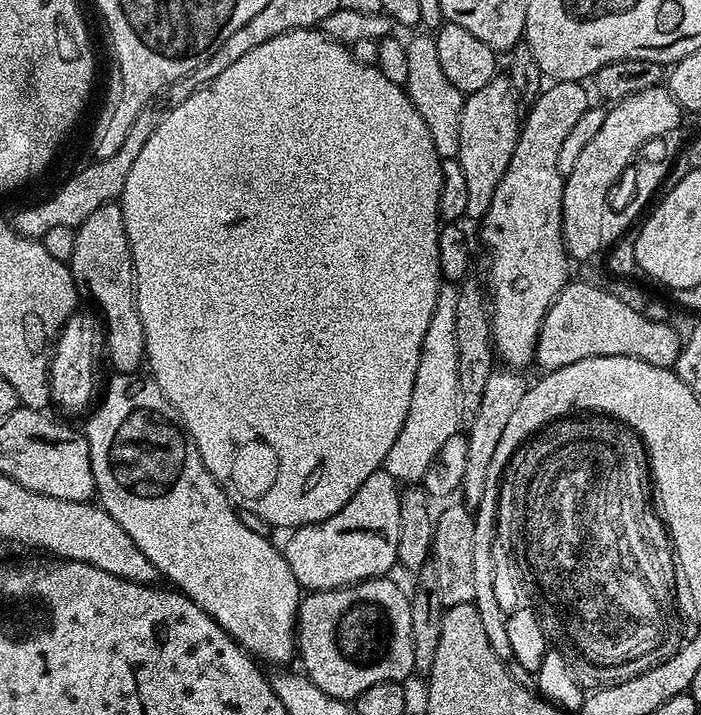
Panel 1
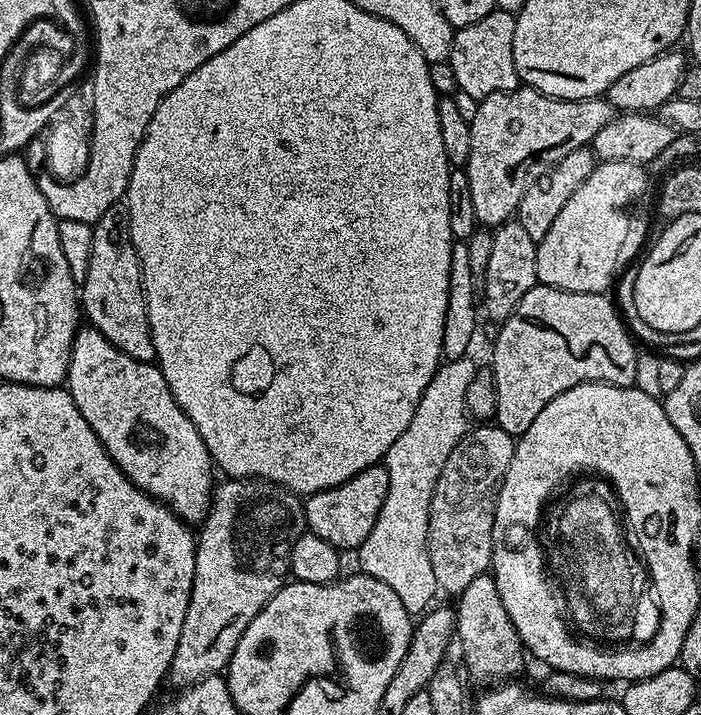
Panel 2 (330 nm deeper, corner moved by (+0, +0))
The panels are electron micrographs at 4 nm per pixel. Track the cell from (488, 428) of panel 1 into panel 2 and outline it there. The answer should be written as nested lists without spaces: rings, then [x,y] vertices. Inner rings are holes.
[[[519,219],[505,220],[492,232],[494,246],[490,250],[490,262],[486,262],[486,274],[482,281],[482,312],[495,322],[503,322],[522,302],[526,293],[537,287],[538,258],[537,241],[526,234]]]

